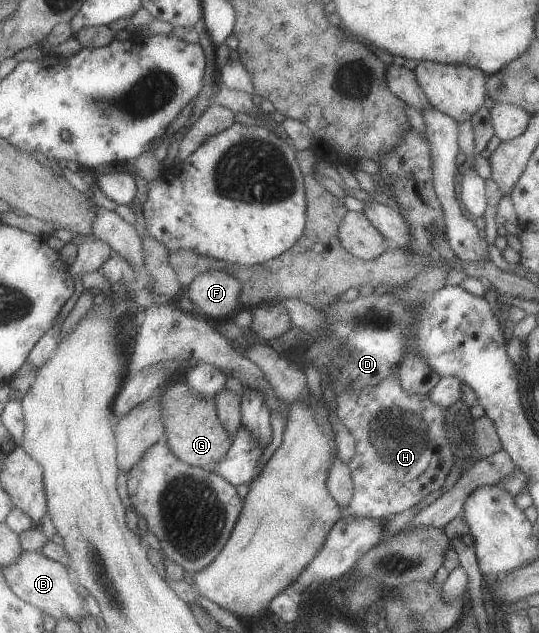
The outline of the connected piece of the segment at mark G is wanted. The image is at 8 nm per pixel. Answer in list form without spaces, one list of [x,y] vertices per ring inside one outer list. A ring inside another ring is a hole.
[[[177,383],[163,389],[161,407],[166,431],[165,441],[171,451],[187,465],[217,472],[219,463],[233,447],[234,439],[231,439],[229,431],[223,427],[216,399],[205,399],[195,393],[187,383]]]

